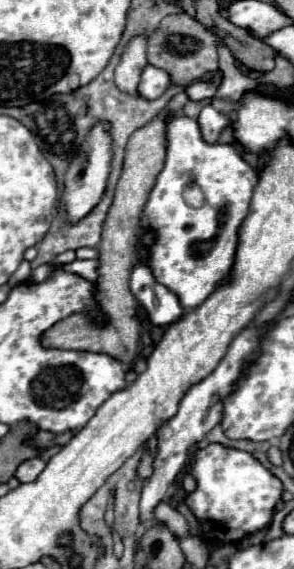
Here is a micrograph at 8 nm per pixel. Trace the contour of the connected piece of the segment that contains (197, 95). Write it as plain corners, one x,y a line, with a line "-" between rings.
218,76
212,82
194,82
186,86
186,94
190,100
204,100
204,98
212,98
216,94
216,86
218,86

